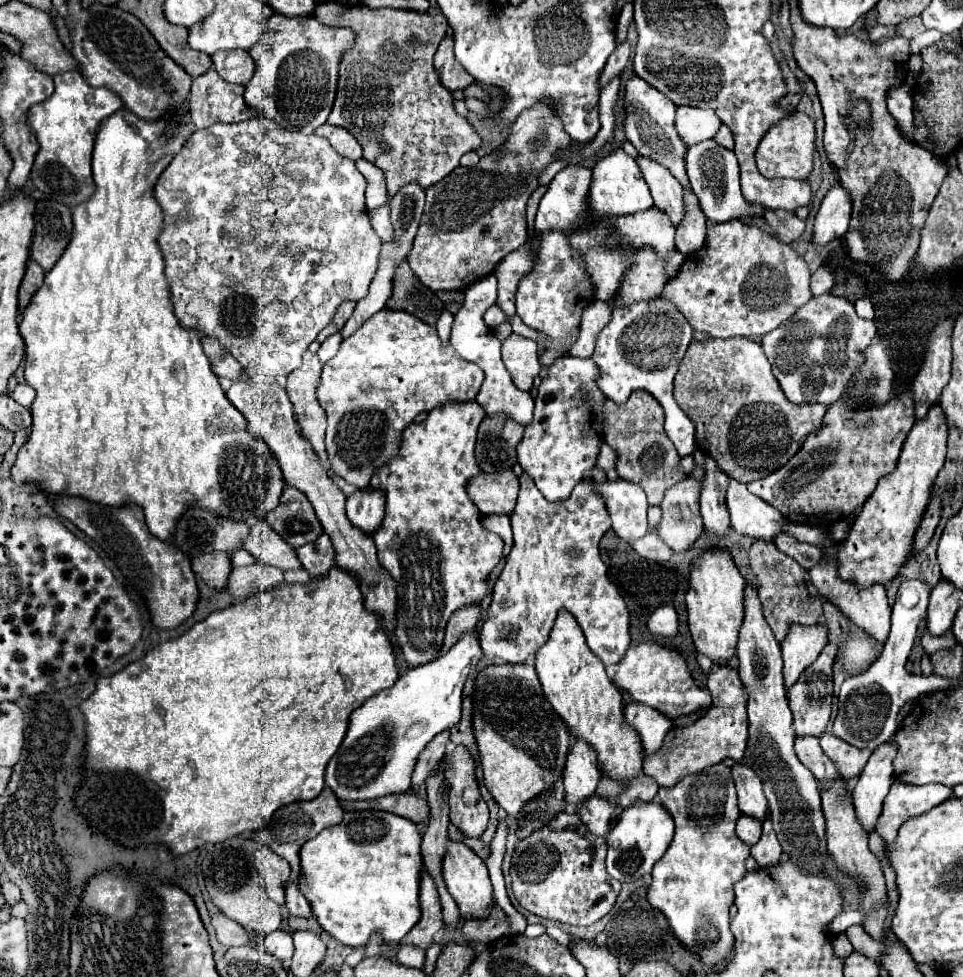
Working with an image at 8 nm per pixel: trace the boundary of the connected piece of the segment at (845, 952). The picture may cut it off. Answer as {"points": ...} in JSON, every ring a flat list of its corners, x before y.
{"points":[[838,933,834,935,834,955,838,955,840,959,846,959,854,949,850,947,850,941,846,937,846,933]]}

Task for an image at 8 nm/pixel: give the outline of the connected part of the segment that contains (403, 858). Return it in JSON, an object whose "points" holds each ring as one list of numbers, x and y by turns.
{"points":[[366,809,366,811,346,811,342,823,324,829,318,837,310,839,300,851,300,877,298,889,310,901,312,913,326,933,336,937,340,943,350,947,366,945,370,933,380,931,384,941,400,943,400,939,416,925,420,919,418,903,418,877,420,877,420,841,422,831,416,823,402,819,394,813]]}

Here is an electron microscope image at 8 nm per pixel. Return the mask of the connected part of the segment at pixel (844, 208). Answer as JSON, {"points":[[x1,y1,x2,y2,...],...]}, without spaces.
{"points":[[834,183,816,213,812,241,816,241,818,245,826,245,834,239,840,239,848,231,850,213,850,193,842,191,840,183]]}

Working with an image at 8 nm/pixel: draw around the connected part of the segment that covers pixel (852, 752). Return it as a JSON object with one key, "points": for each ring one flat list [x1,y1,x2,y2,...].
{"points":[[826,733,826,735,820,737,820,747,836,763,836,767,840,769,844,779,850,779,858,771,862,771,862,767,866,765,868,757,872,755,866,749,856,749,852,745,846,745,846,741,834,737,832,733]]}

